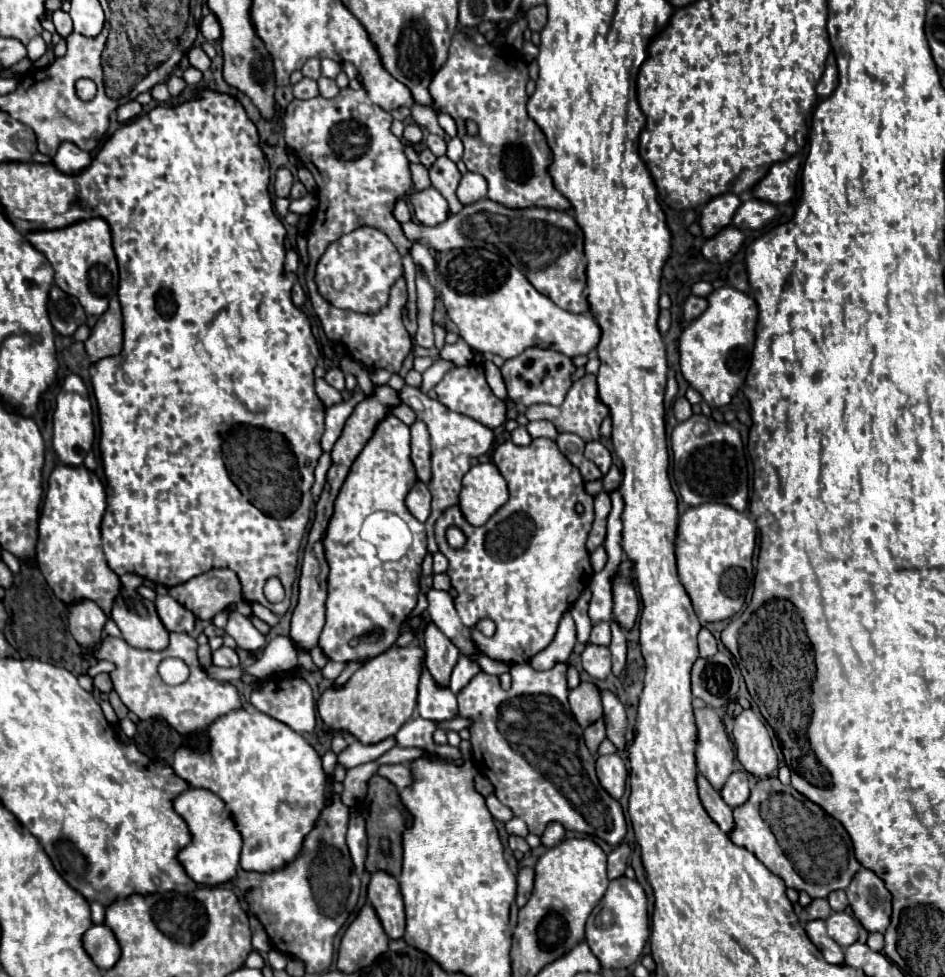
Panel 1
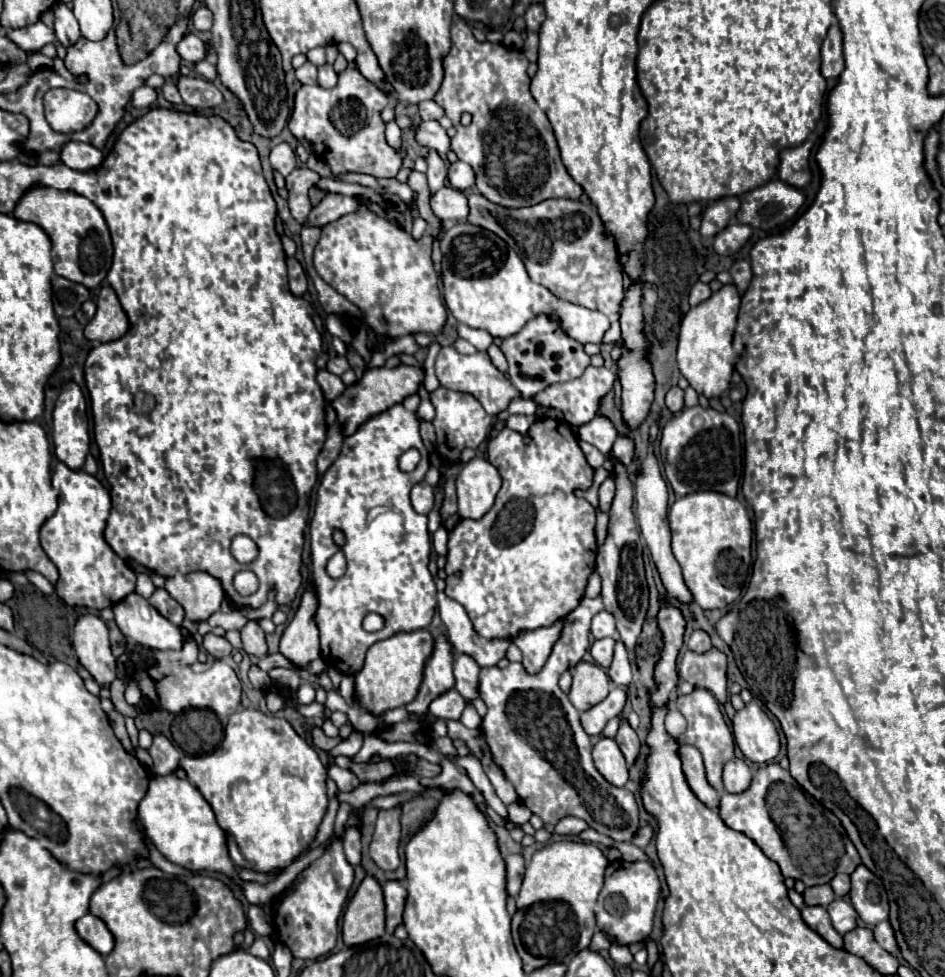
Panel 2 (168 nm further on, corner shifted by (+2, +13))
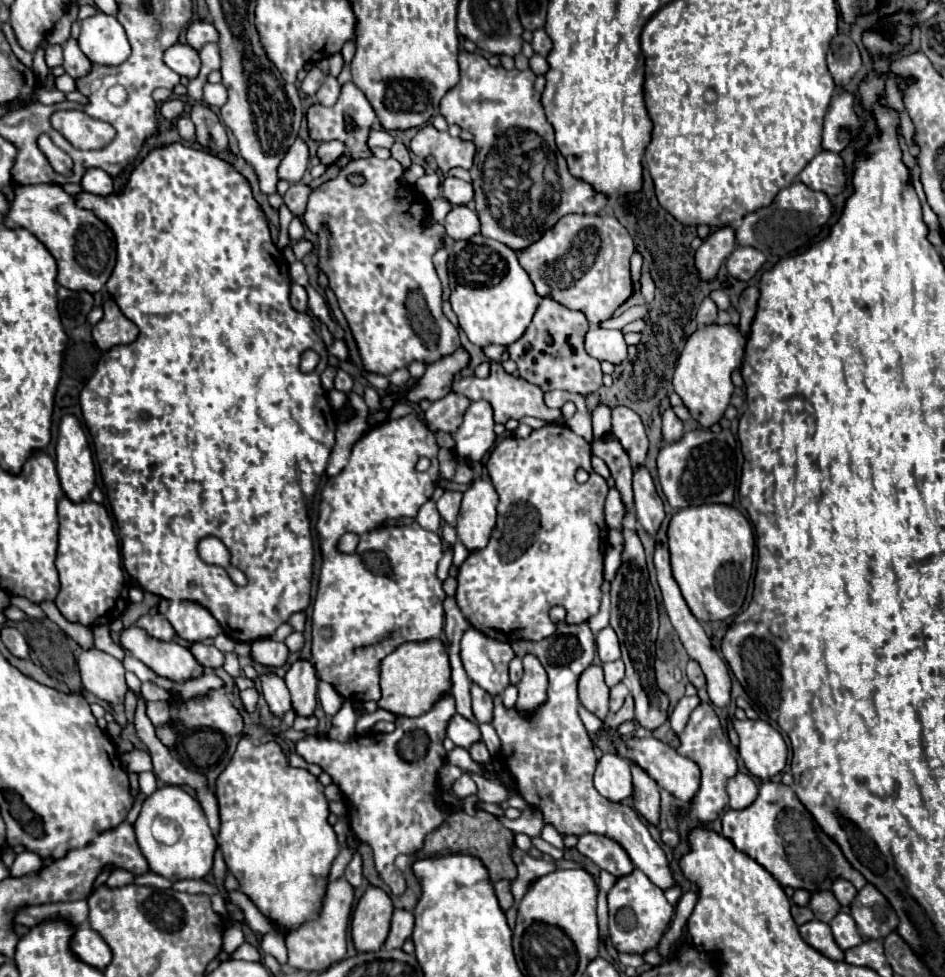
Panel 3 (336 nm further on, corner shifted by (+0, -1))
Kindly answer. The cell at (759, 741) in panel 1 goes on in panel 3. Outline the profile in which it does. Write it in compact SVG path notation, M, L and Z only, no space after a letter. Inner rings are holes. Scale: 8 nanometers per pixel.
M734 720L734 728L740 736L740 758L748 772L760 780L782 772L786 766L788 748L778 730L764 720Z

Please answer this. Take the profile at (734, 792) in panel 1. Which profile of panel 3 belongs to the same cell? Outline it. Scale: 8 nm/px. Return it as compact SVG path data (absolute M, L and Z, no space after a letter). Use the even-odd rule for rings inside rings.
M738 772L736 776L732 776L726 784L728 796L730 796L730 808L734 810L742 810L746 806L750 806L750 802L754 802L754 798L758 796L758 786L752 780L752 776Z

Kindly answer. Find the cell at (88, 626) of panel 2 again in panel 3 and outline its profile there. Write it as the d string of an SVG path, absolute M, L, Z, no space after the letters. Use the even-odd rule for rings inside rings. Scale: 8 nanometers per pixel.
M92 646L80 652L78 670L84 688L96 698L110 704L118 704L124 700L124 694L128 692L124 682L124 666L114 656Z

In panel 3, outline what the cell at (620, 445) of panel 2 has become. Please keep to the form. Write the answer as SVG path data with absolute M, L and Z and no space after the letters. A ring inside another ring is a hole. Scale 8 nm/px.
M618 406L612 410L612 434L622 444L624 452L628 454L634 468L644 466L646 452L648 452L648 438L638 414L630 408Z

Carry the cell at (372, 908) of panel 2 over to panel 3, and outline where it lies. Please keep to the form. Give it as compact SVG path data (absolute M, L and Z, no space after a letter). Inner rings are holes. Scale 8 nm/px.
M370 886L364 892L356 904L350 924L356 952L378 952L382 948L390 930L392 910L392 900L382 888Z

